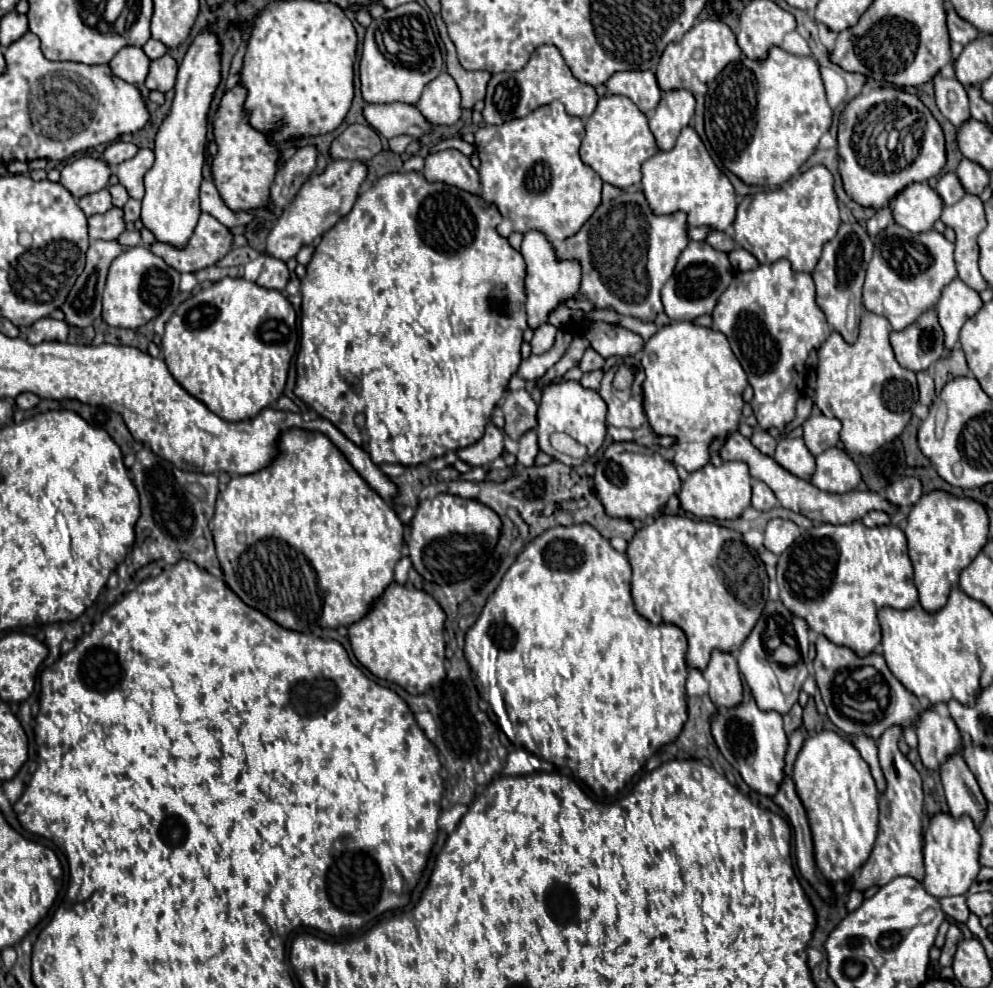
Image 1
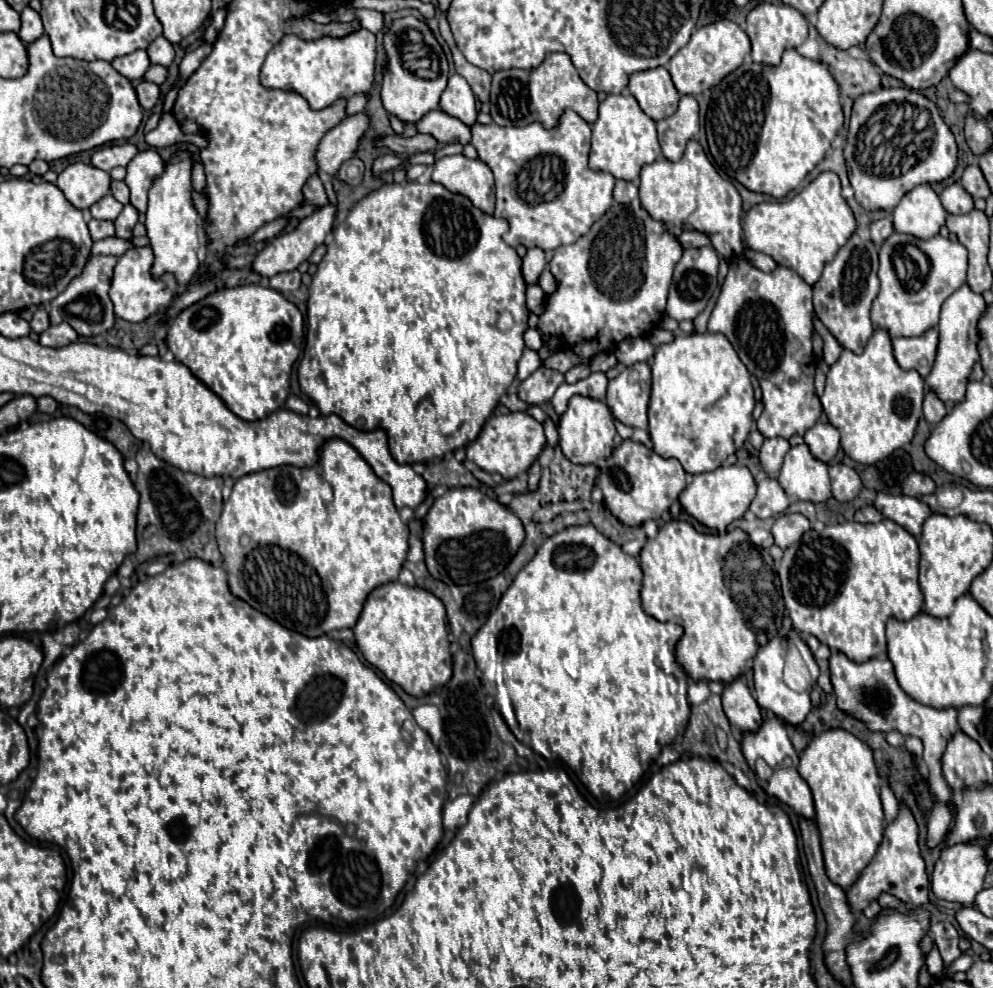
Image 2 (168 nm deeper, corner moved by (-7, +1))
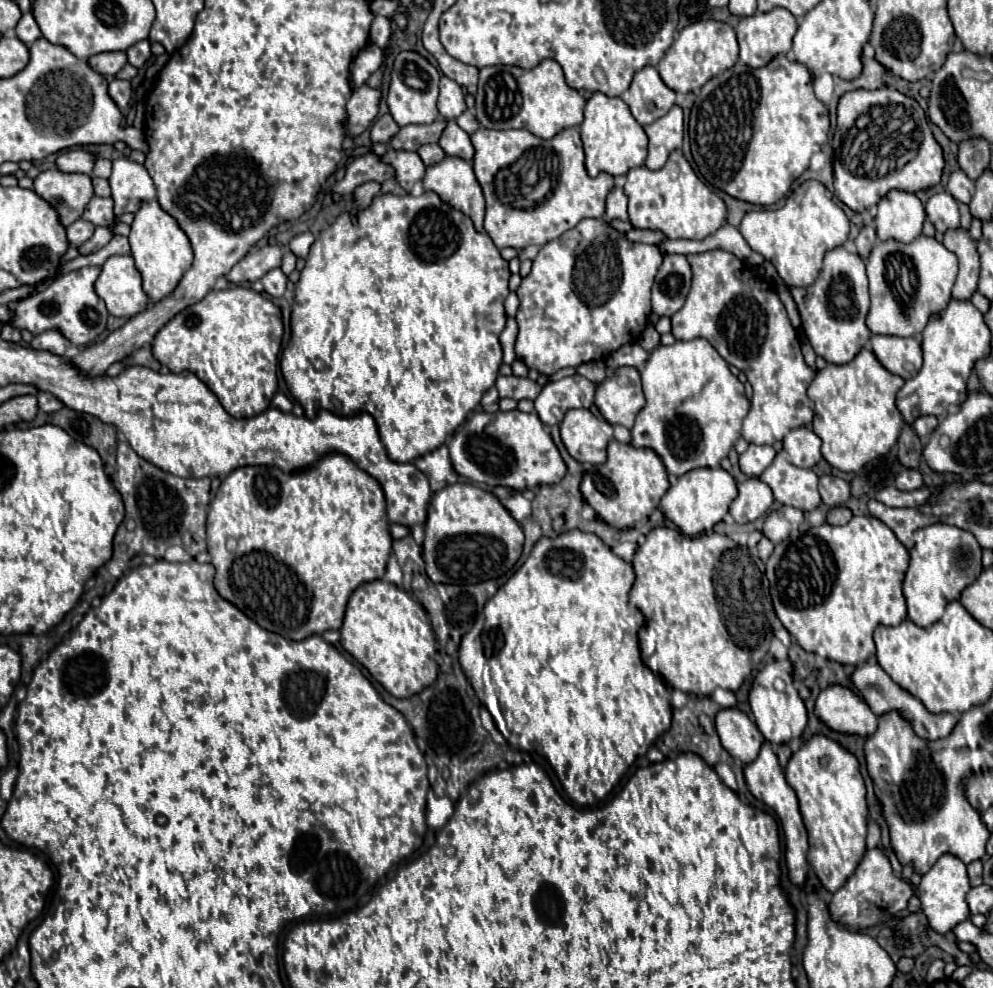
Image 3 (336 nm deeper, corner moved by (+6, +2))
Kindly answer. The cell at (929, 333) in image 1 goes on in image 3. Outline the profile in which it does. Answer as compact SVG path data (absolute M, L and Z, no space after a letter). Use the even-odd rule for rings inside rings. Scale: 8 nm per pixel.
M873 335L871 349L887 371L903 379L911 379L921 369L921 341L917 337Z

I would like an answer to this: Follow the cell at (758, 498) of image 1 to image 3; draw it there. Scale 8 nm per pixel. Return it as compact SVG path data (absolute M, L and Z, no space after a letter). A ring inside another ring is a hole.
M751 477L739 485L739 495L731 503L729 513L737 523L749 523L765 515L771 505L773 505L771 489L767 489L767 485L759 481L759 477Z

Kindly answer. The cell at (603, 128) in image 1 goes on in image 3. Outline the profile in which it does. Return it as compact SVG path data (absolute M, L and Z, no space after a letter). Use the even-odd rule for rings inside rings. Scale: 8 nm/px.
M603 93L591 95L585 105L585 121L581 123L581 141L585 149L585 167L591 177L599 173L609 173L613 177L625 175L629 169L643 165L647 157L647 135L621 97L607 97Z

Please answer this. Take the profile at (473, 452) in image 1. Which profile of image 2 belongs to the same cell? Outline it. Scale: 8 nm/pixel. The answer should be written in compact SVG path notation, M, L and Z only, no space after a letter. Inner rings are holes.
M510 412L502 416L490 416L486 420L478 438L466 446L466 458L490 474L500 474L504 480L512 480L528 472L544 448L544 426L526 412Z

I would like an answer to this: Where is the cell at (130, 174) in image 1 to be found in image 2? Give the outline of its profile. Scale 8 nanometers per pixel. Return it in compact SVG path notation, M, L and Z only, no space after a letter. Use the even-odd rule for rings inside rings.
M144 150L138 152L132 162L128 164L128 174L124 182L130 188L130 204L144 214L146 212L146 202L148 202L148 190L152 182L164 172L164 162L158 156L156 150Z

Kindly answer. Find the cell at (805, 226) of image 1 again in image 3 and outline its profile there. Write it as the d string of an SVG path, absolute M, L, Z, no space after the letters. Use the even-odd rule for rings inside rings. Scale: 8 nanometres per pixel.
M809 179L791 191L783 207L747 211L739 231L753 251L761 253L775 265L777 273L789 287L807 287L817 279L825 251L847 241L849 219L827 195L825 185Z

